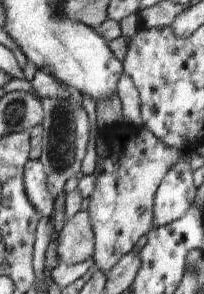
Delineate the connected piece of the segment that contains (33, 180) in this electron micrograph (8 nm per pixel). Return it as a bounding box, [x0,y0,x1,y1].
[24,158,55,218]

